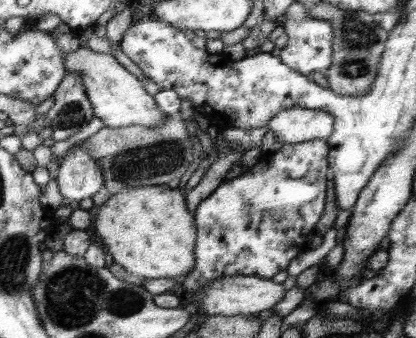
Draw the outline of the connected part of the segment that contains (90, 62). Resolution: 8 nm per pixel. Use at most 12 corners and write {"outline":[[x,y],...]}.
{"outline":[[80,44],[65,68],[82,79],[104,128],[170,119],[113,54]]}

